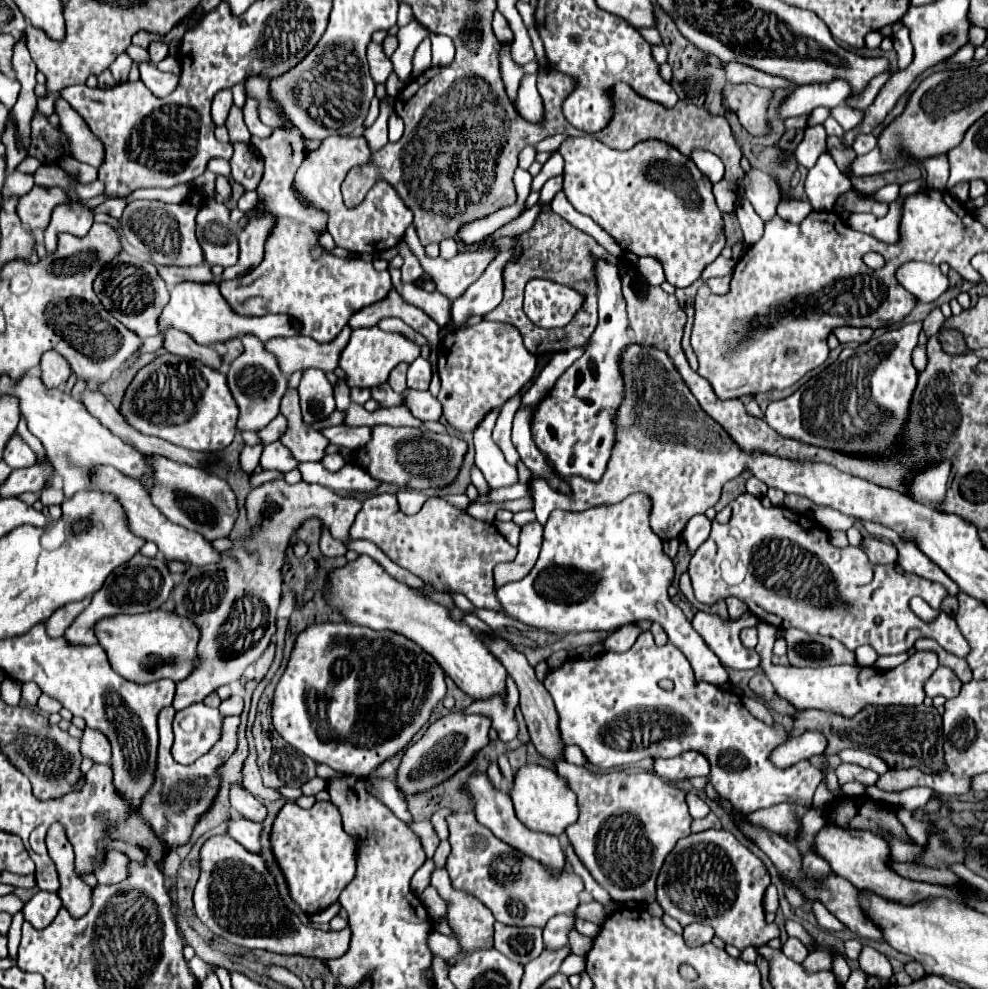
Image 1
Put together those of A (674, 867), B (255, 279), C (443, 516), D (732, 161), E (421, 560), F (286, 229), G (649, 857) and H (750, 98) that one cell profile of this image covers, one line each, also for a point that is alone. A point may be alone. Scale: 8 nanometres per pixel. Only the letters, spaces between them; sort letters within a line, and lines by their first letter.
A
B F
C E
D
G
H

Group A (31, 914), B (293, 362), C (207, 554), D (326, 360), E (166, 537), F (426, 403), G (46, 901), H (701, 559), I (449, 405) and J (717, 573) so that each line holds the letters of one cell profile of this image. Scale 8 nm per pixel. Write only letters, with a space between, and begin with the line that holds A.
A G
B D
C E
F
H J
I

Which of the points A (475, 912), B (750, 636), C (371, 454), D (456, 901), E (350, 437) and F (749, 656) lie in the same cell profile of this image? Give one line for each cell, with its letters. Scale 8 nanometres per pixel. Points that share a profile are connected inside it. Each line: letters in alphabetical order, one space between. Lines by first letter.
A D
B
C
E
F

